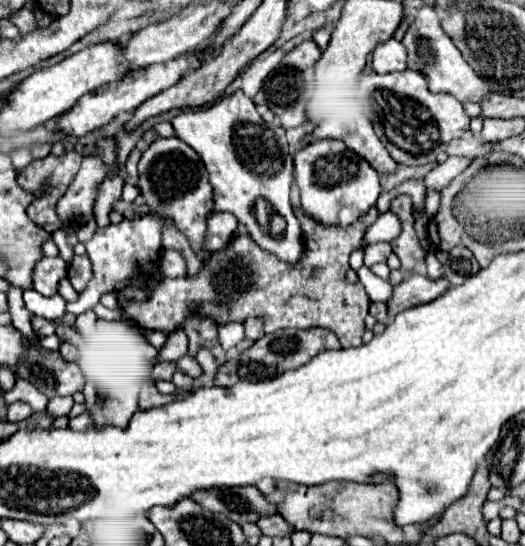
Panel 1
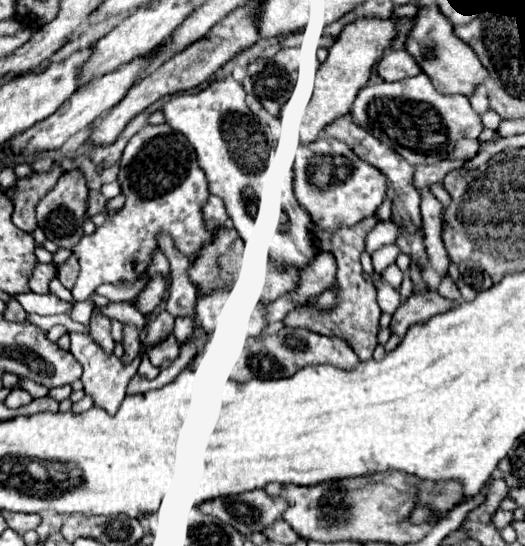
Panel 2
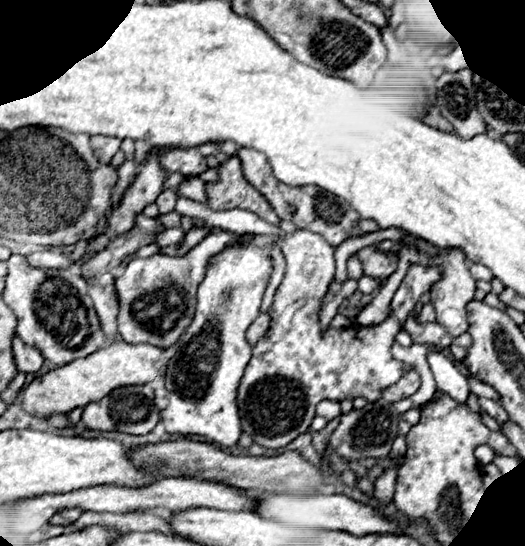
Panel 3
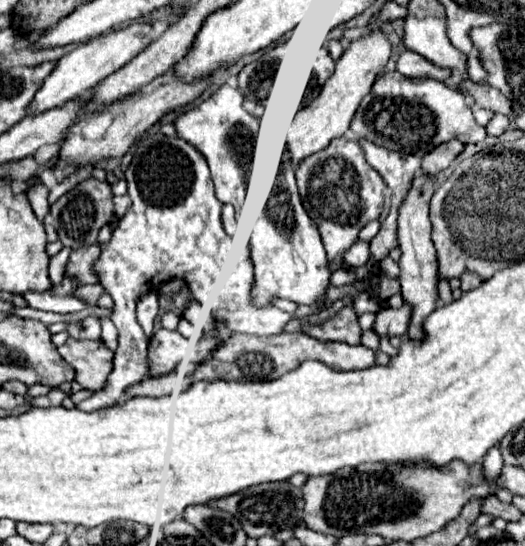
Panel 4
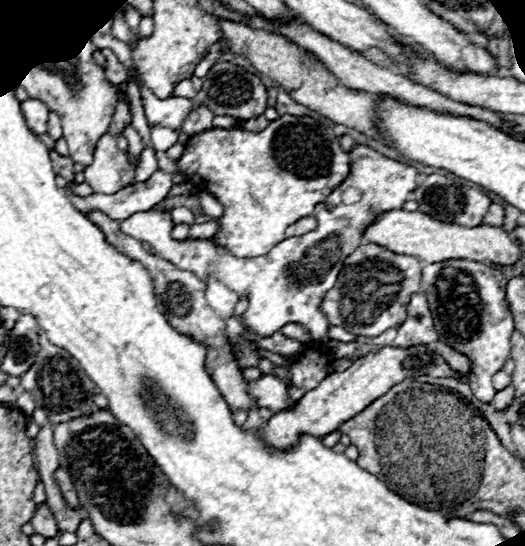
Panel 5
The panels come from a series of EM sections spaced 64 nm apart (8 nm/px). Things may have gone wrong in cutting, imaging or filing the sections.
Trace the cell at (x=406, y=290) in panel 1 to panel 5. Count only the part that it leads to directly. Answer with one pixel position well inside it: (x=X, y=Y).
(x=267, y=392)

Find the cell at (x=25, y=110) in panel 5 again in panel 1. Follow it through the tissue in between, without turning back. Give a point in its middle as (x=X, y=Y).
(x=18, y=412)

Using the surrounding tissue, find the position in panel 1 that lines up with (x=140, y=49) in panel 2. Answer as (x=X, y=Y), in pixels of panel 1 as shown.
(x=151, y=64)

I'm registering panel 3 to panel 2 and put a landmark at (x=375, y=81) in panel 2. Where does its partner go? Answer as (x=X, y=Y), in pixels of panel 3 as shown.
(x=54, y=361)

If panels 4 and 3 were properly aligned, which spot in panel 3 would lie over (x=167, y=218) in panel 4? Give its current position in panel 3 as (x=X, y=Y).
(x=302, y=372)

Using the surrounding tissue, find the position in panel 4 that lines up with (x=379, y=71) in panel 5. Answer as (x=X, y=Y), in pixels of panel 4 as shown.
(x=128, y=67)

